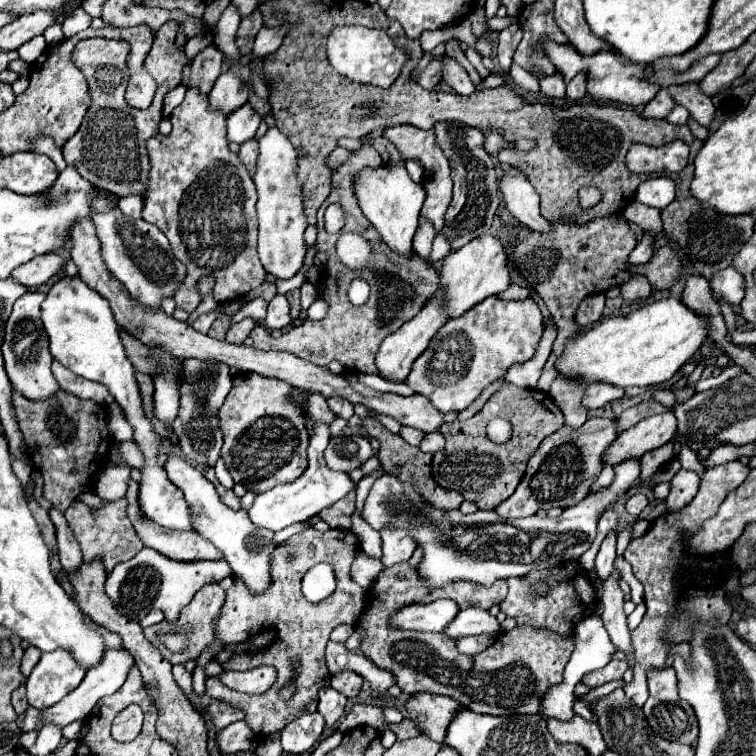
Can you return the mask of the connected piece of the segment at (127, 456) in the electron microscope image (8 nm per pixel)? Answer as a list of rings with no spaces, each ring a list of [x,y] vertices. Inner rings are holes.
[[[125,441],[125,445],[121,445],[121,455],[123,455],[125,463],[129,463],[129,467],[141,469],[145,465],[145,455],[141,453],[141,449],[137,447],[135,441]]]

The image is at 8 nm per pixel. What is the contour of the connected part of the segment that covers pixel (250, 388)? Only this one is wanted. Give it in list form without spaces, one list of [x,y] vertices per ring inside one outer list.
[[[237,373],[233,377],[233,389],[219,409],[219,425],[223,429],[225,441],[221,457],[225,461],[225,467],[235,483],[243,483],[247,489],[255,493],[269,491],[279,483],[291,483],[297,477],[301,477],[307,469],[307,415],[303,407],[297,401],[293,401],[291,391],[293,387],[289,387],[285,381],[261,377],[257,373]]]

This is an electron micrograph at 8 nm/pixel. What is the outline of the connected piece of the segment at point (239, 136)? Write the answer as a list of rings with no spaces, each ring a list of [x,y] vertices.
[[[251,103],[243,105],[243,109],[237,109],[235,113],[231,113],[231,117],[227,117],[227,137],[233,143],[245,143],[247,139],[255,137],[255,131],[261,123],[261,117],[257,115],[257,111],[251,107]]]

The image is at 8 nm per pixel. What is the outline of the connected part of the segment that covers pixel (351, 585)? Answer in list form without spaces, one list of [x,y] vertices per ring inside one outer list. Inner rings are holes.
[[[309,527],[307,531],[289,537],[285,543],[281,543],[271,557],[271,587],[263,595],[251,595],[247,587],[235,579],[235,585],[227,591],[227,601],[221,609],[217,631],[225,643],[241,643],[251,639],[255,633],[273,629],[277,632],[273,647],[269,647],[263,655],[241,655],[231,657],[225,663],[225,669],[253,669],[257,665],[271,665],[277,669],[277,681],[275,685],[265,691],[263,695],[249,695],[239,693],[235,689],[229,689],[219,681],[219,677],[207,679],[207,695],[213,699],[227,701],[235,707],[241,707],[245,711],[245,721],[253,729],[257,737],[269,735],[273,731],[281,731],[289,721],[295,717],[301,717],[303,713],[317,711],[318,693],[323,685],[327,685],[327,679],[331,677],[327,665],[325,665],[325,647],[329,643],[329,633],[339,623],[351,623],[359,619],[359,613],[365,605],[365,589],[361,589],[351,579],[351,565],[359,553],[359,541],[349,529],[329,529],[325,533]],[[327,561],[333,565],[337,575],[337,589],[333,595],[329,595],[325,601],[309,603],[301,595],[301,579],[315,563]],[[295,679],[297,693],[289,701],[279,699],[279,689],[289,681]]]

